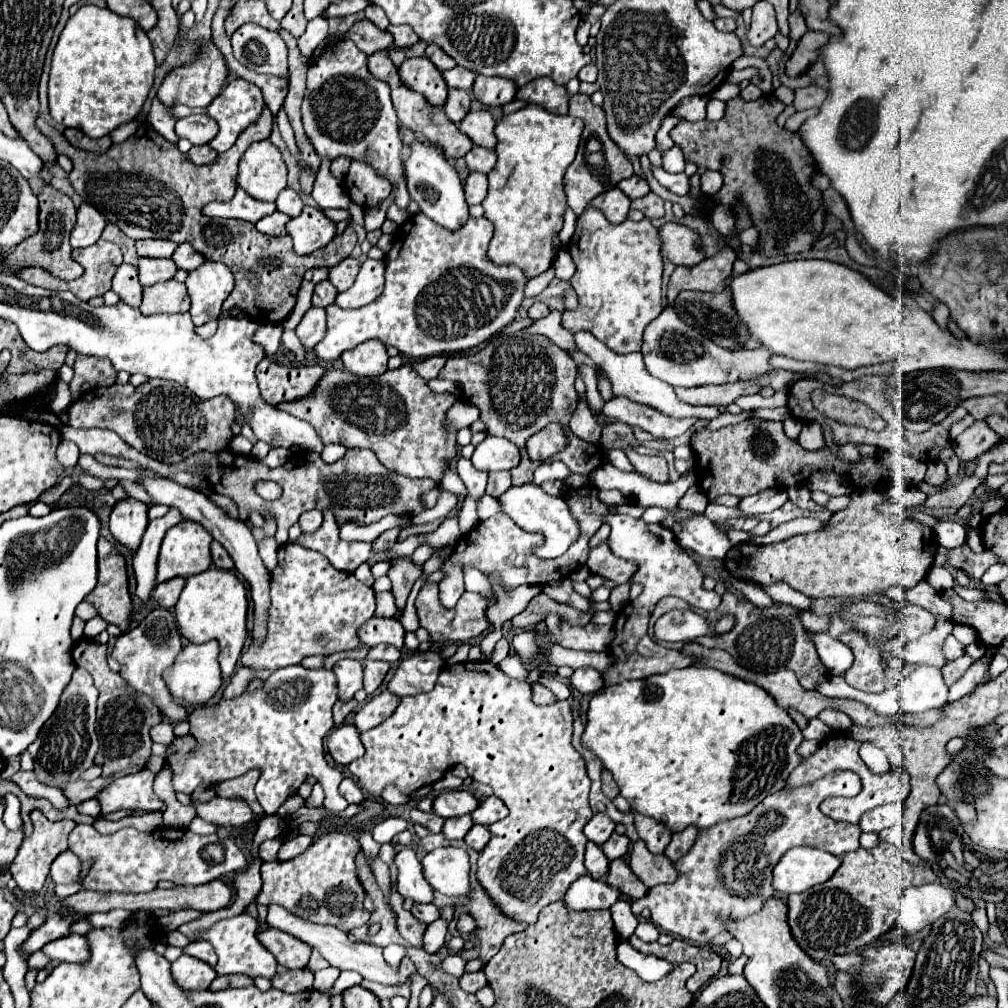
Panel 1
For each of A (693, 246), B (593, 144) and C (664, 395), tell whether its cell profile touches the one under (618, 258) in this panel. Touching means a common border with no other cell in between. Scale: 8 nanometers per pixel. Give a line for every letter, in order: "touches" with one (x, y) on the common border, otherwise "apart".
A: touches (661, 244)
B: touches (584, 211)
C: touches (606, 343)

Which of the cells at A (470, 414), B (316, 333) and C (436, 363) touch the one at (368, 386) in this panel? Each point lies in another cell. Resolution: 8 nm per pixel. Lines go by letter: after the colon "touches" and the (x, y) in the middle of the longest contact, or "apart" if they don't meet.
A: touches (446, 417)
B: apart
C: touches (417, 373)

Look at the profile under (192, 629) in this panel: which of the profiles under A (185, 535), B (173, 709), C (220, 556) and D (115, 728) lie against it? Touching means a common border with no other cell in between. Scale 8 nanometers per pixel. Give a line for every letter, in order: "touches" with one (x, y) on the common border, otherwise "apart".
A: touches (199, 572)
B: touches (178, 627)
C: touches (221, 569)
D: apart

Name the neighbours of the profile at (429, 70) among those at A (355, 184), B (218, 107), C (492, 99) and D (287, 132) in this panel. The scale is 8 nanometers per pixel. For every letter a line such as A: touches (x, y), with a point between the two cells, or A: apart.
A: apart
B: apart
C: apart
D: apart

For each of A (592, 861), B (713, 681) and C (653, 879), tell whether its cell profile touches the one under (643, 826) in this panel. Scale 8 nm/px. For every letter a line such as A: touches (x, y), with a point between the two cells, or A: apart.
A: apart
B: touches (655, 820)
C: touches (647, 848)

